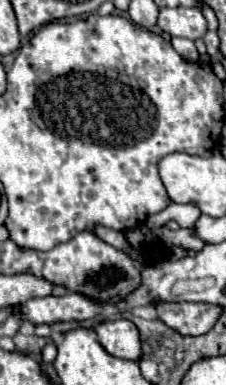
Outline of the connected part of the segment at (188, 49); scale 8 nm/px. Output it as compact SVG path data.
M172 38L172 46L184 60L190 60L190 62L200 60L200 54L198 54L192 40L188 40L188 38Z

